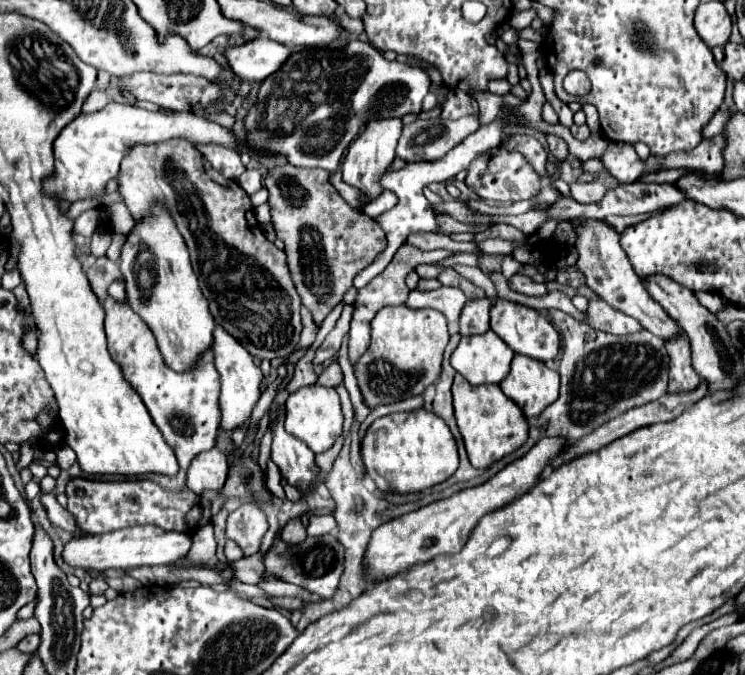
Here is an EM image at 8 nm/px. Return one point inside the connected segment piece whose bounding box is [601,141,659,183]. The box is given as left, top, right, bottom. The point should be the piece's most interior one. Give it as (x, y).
(621, 160)

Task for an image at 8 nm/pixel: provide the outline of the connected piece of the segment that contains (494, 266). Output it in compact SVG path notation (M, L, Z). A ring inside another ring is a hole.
M483 255L481 259L481 269L487 273L487 271L499 271L501 269L501 257L499 255Z

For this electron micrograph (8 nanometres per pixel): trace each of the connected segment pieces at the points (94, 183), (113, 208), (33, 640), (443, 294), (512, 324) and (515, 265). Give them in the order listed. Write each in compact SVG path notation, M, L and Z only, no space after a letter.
M109 103L105 109L97 113L81 113L75 117L55 139L53 151L55 151L55 171L43 179L43 191L57 199L57 201L83 201L83 199L101 199L105 197L107 181L113 179L119 173L119 163L127 157L129 149L133 145L141 143L163 143L167 139L185 139L193 147L197 145L221 145L233 151L245 149L253 159L259 161L259 165L267 171L277 169L281 165L287 165L289 161L281 153L269 153L269 151L255 151L249 147L245 137L237 137L233 131L207 121L203 117L197 117L195 113L153 113L135 105L121 105L121 103Z
M123 203L109 205L109 215L113 215L113 231L127 235L133 229L133 217L129 215L129 209Z
M33 633L33 635L27 635L25 639L21 639L17 649L25 651L25 653L35 653L39 649L39 633Z
M439 287L435 291L411 291L405 307L409 309L435 309L447 317L449 323L457 323L459 313L463 305L467 303L467 297L457 287Z
M497 299L491 307L491 329L519 355L527 355L537 361L551 361L559 353L559 333L551 325L551 321L537 313L535 309L529 309L519 303Z
M512 254L504 255L502 260L502 274L506 279L518 272L521 264L514 259Z

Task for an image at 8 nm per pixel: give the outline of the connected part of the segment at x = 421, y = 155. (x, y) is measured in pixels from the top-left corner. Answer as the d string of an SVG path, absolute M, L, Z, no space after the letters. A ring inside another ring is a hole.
M467 115L457 121L445 119L417 119L403 127L403 135L397 145L397 157L403 161L435 161L447 155L467 135L481 127L479 115Z

